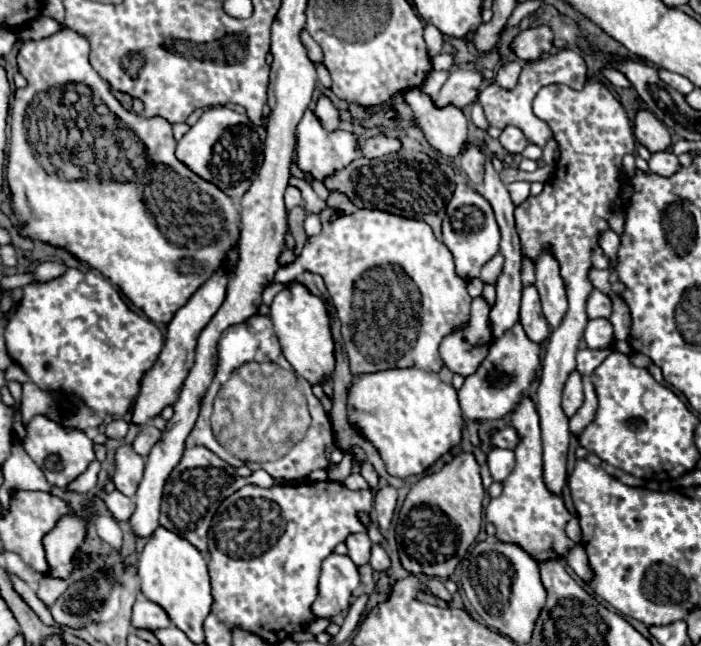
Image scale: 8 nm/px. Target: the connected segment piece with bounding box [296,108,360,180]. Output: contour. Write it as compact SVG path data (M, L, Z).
M310 108L304 112L304 116L302 116L302 120L296 128L296 138L298 138L298 144L296 144L296 164L298 164L298 168L310 172L318 180L332 174L338 168L344 168L346 164L350 164L354 158L360 156L358 140L356 140L354 134L347 131L345 131L345 134L328 134L322 128L314 110L310 110Z

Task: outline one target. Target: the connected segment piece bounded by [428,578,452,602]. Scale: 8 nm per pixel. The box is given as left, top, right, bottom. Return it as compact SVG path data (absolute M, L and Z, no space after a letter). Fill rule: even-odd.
M430 578L428 580L428 590L434 594L434 596L438 596L438 598L442 598L442 600L446 600L446 602L450 602L450 594L448 594L448 590L444 588L444 584L442 584L442 580L438 580L438 578Z

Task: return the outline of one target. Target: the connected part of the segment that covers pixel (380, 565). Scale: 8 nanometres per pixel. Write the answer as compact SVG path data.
M374 544L372 546L372 556L370 556L370 566L376 570L376 572L386 572L390 568L390 558L388 554L384 552L382 546Z

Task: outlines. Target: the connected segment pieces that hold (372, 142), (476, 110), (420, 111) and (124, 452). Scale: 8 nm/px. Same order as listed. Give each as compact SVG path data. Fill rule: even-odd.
M376 134L360 142L360 150L364 158L380 158L392 152L398 152L402 148L402 142L398 136L388 136L388 134Z
M474 102L474 106L472 106L472 122L474 122L480 130L488 130L488 120L486 120L484 110L482 110L482 106L480 106L478 102Z
M406 92L404 98L414 112L416 124L436 150L450 158L464 150L468 122L460 108L452 104L438 108L424 92Z
M120 446L114 454L114 474L112 474L116 490L132 498L142 480L142 472L144 472L144 458L136 454L132 446Z

